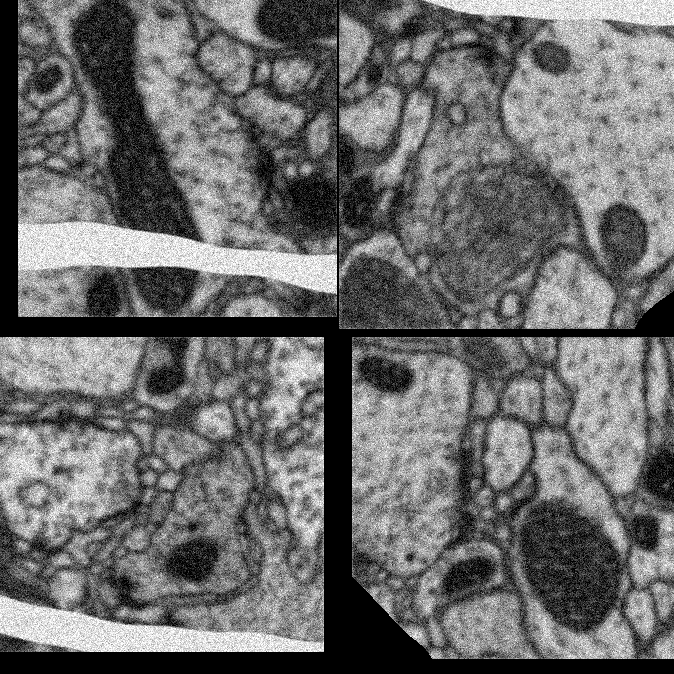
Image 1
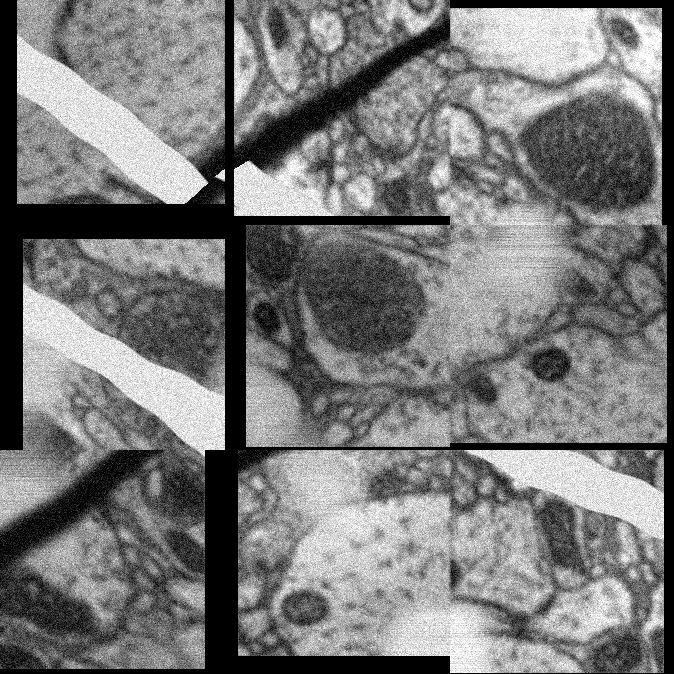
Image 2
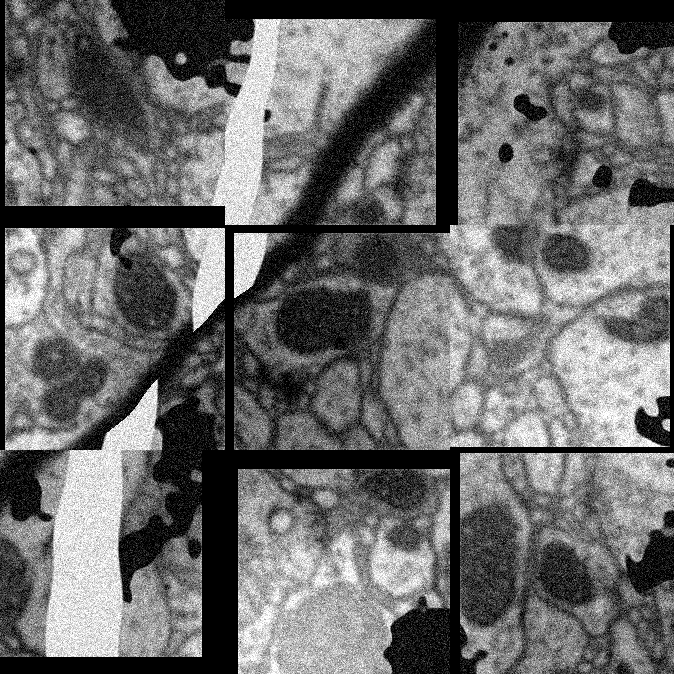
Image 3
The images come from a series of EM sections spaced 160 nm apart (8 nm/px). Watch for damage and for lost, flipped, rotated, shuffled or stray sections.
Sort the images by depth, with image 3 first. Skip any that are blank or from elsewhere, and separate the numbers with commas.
3, 1, 2

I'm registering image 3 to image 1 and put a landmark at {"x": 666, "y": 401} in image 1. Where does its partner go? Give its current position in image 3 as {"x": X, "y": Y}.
{"x": 370, "y": 401}

